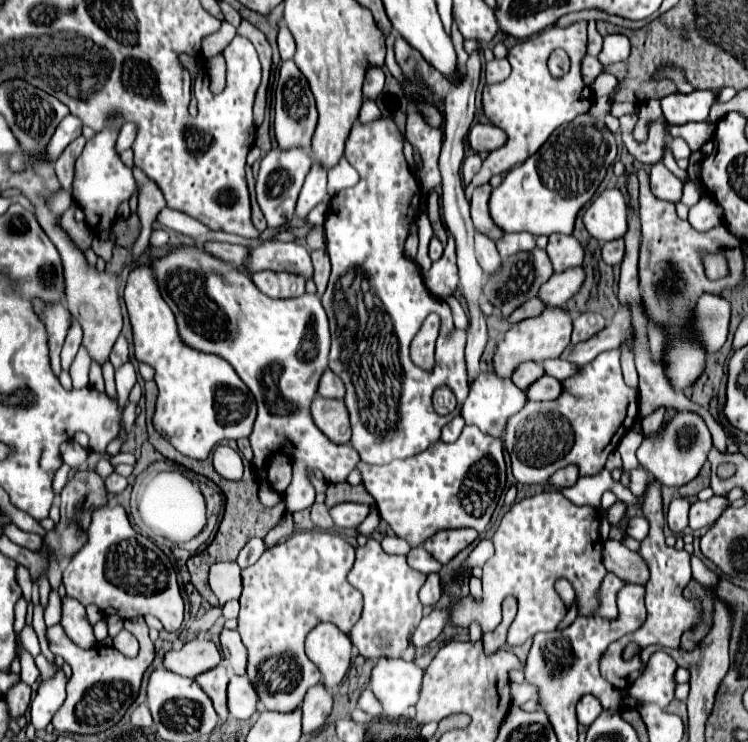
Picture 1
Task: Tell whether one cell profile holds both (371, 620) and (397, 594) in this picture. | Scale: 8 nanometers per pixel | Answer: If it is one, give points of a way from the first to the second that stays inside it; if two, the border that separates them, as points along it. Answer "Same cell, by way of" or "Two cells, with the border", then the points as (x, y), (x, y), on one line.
Same cell, by way of (382, 605)

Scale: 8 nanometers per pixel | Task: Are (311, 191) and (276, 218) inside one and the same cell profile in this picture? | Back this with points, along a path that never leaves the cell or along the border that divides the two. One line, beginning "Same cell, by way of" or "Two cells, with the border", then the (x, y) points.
Two cells, with the border (295, 216), (297, 200), (300, 191), (302, 190), (306, 175), (308, 175), (308, 173), (310, 172), (313, 162)

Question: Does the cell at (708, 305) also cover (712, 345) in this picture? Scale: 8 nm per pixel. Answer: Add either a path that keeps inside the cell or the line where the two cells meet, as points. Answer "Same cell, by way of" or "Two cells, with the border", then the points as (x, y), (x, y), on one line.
Same cell, by way of (714, 325)

